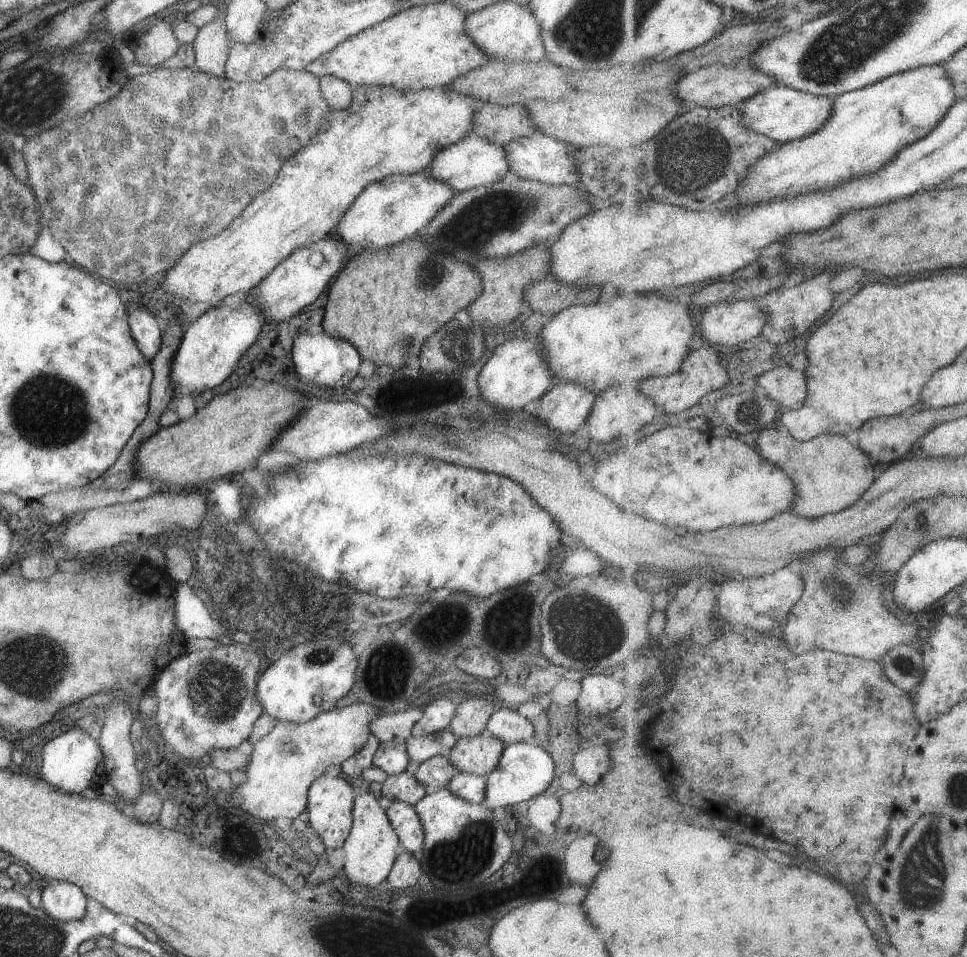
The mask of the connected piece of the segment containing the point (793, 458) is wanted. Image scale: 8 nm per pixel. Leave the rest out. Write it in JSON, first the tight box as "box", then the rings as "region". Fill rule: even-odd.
{"box":[756,424,878,518],"region":[[[779,424],[763,429],[759,433],[756,441],[759,452],[763,452],[767,460],[773,460],[779,468],[783,468],[795,483],[796,488],[799,488],[795,512],[803,518],[819,518],[847,510],[871,488],[877,477],[878,471],[872,458],[869,458],[861,447],[853,446],[845,435],[821,435],[810,441],[800,441]]]}

